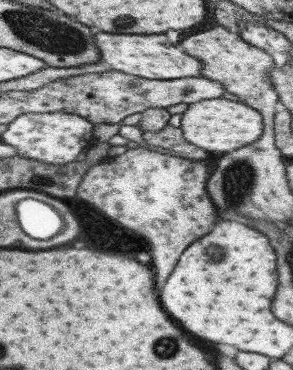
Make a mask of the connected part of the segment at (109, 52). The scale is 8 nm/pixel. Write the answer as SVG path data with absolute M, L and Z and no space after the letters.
M98 32L94 36L96 46L100 48L102 62L110 64L111 70L119 71L128 75L138 76L148 80L174 80L186 77L199 77L199 60L180 52L176 46L168 44L168 38L164 34L148 34L148 36L114 36L108 32Z

